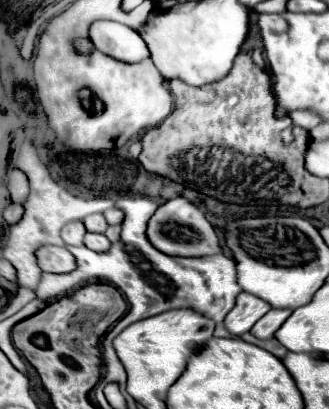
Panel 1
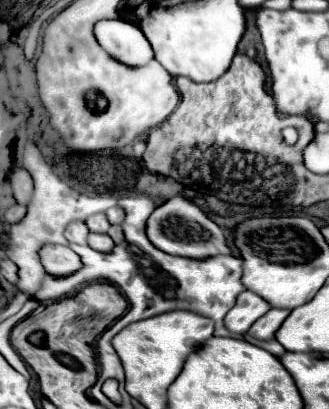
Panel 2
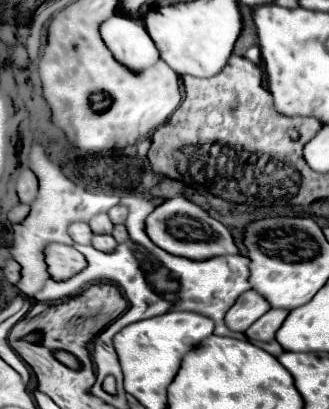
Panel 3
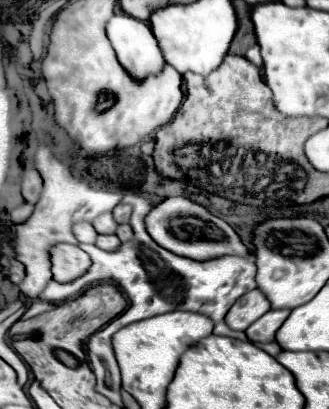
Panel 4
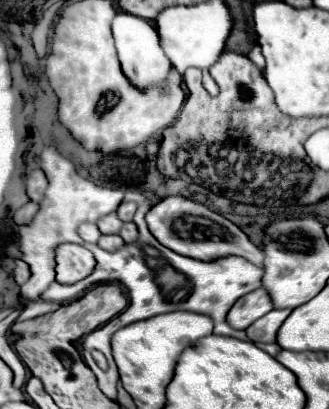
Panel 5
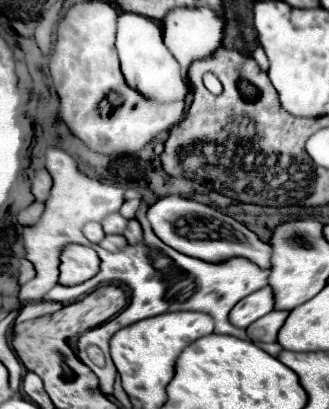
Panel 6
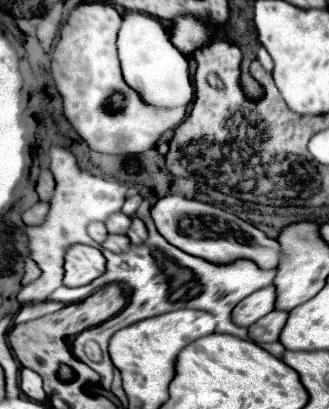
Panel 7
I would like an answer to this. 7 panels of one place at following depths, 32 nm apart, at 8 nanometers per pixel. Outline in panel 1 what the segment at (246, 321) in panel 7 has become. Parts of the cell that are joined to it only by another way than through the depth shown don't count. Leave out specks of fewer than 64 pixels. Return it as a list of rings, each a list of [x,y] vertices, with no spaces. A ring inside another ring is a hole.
[[[242,292],[236,300],[236,306],[228,312],[224,324],[230,334],[240,336],[240,334],[246,334],[256,324],[256,320],[260,320],[268,310],[270,310],[268,302],[264,302],[254,294]]]

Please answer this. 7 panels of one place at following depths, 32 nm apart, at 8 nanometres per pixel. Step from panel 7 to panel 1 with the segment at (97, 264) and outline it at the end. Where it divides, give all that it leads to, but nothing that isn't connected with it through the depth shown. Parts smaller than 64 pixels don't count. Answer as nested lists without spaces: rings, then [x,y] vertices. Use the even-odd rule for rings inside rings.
[[[42,246],[36,256],[38,256],[38,264],[44,272],[66,274],[76,268],[74,254],[64,246]]]

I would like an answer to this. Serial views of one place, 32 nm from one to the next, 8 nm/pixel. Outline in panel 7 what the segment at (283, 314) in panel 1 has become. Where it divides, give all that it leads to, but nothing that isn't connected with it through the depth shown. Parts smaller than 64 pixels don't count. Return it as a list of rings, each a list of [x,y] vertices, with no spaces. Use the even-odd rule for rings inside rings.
[[[272,310],[268,316],[260,318],[256,324],[252,324],[252,326],[248,328],[250,340],[254,340],[256,344],[276,342],[276,340],[280,338],[280,332],[282,332],[286,320],[288,320],[288,312]]]

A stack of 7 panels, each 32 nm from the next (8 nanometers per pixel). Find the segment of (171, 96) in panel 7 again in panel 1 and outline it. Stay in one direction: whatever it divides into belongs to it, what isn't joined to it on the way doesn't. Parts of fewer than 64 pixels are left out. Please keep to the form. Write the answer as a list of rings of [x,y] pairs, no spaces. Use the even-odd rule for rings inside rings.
[[[98,20],[90,28],[90,38],[94,46],[100,48],[104,54],[126,64],[134,64],[150,58],[148,46],[138,34],[138,30],[126,24],[112,20]]]

